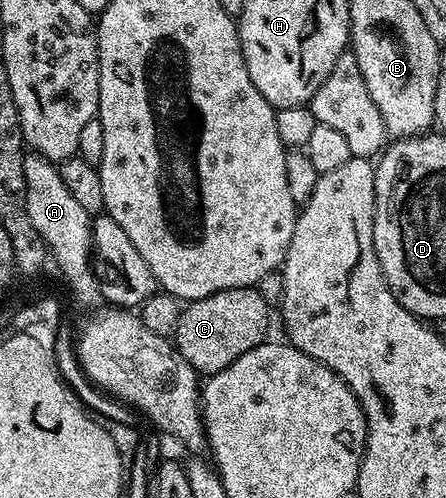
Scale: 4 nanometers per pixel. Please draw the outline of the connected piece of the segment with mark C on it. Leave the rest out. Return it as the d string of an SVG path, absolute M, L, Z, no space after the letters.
M259 287L231 288L206 298L189 300L181 307L178 326L174 333L176 351L190 362L201 377L207 378L226 370L242 354L265 343L268 336L268 305Z

